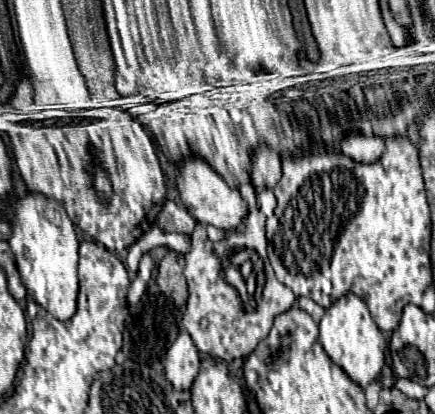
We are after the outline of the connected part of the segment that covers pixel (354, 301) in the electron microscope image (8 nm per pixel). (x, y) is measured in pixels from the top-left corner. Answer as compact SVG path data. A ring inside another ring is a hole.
M346 293L342 295L330 309L326 309L322 321L320 321L320 343L328 357L340 365L358 385L366 387L372 383L384 365L384 351L386 351L386 341L376 327L366 303L354 295Z

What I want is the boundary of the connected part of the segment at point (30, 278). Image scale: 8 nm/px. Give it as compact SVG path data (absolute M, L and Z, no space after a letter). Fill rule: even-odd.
M28 193L24 199L20 199L14 207L14 213L8 215L8 221L12 225L12 239L10 247L16 257L16 267L22 275L22 281L28 289L28 295L40 303L50 315L54 315L58 321L68 321L78 307L78 239L72 221L68 219L66 211L50 197L38 195L38 193Z

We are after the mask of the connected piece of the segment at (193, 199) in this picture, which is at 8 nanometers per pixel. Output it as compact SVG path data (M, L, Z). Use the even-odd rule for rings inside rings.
M190 157L190 159L186 159L186 163L182 163L180 177L178 177L178 189L180 189L182 205L202 225L206 223L206 225L214 225L222 231L234 231L236 227L240 227L246 221L248 209L246 209L246 201L242 199L240 191L228 187L226 181L204 159Z

